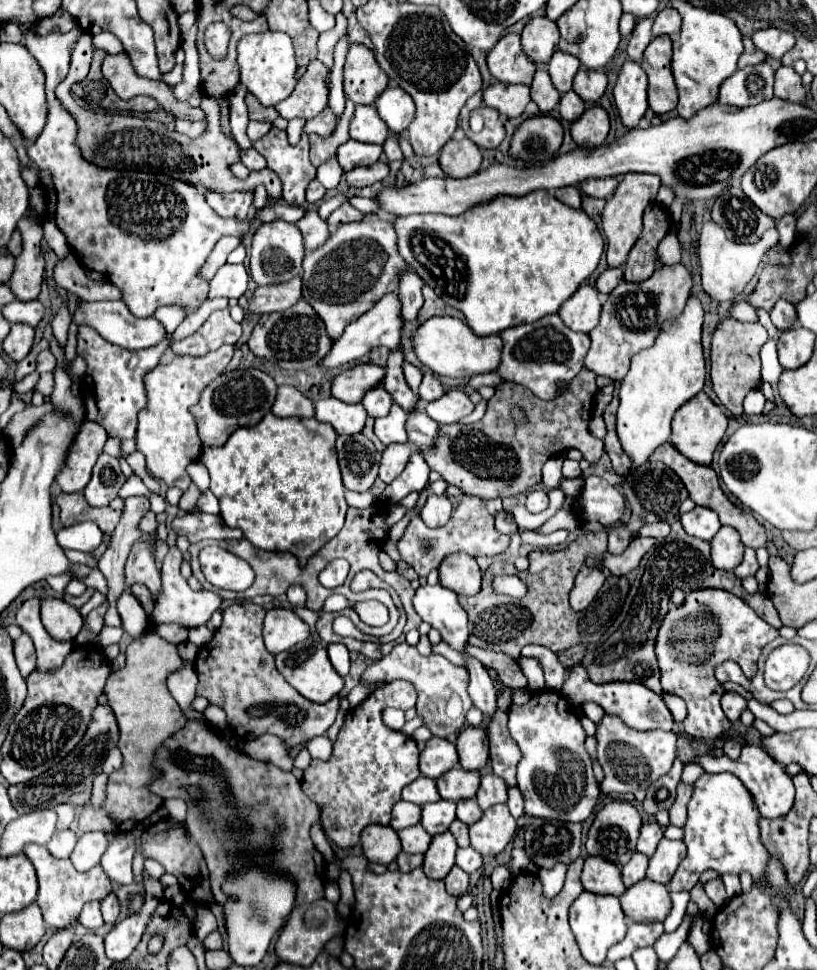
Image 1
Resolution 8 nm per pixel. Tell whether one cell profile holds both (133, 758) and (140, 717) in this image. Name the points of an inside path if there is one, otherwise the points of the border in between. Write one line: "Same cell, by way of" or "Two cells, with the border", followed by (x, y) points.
Same cell, by way of (137, 738)

